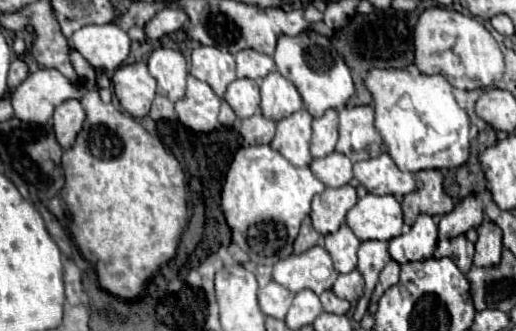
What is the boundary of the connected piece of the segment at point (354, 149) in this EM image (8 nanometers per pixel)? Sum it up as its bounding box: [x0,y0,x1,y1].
[336,106,386,162]

